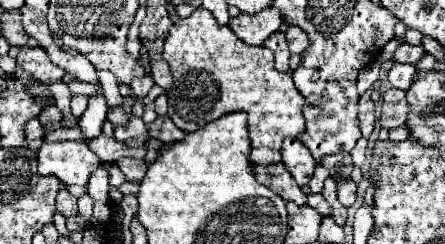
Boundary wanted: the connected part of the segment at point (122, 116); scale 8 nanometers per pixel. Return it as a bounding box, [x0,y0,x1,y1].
[107,96,137,126]

